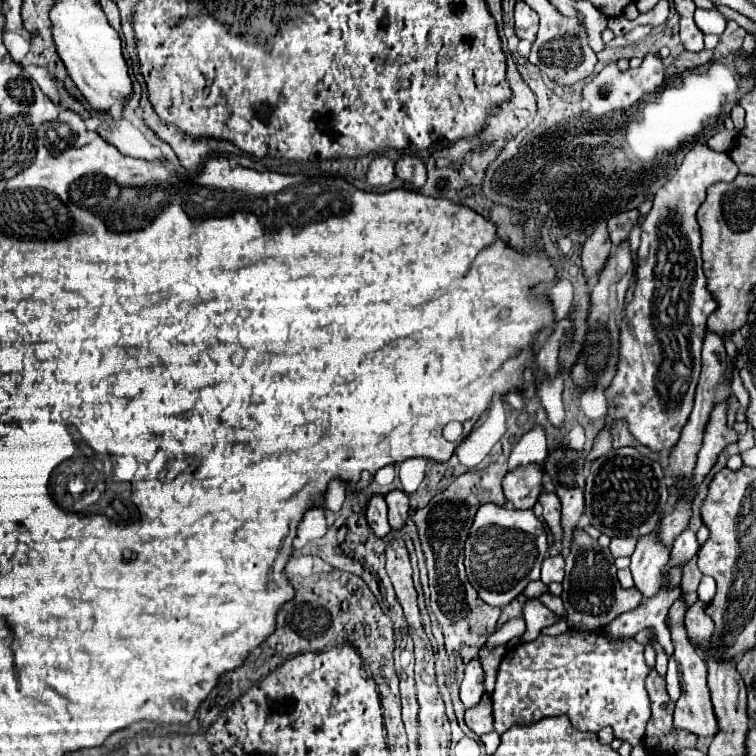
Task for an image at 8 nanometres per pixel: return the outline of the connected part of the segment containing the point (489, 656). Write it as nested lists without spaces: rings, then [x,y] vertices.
[[[505,644],[505,646],[491,648],[491,650],[485,650],[485,648],[479,650],[479,657],[481,658],[482,667],[485,671],[484,688],[487,696],[491,696],[491,692],[494,691],[497,666],[499,666],[501,658],[505,656],[505,652],[507,652],[507,644]]]

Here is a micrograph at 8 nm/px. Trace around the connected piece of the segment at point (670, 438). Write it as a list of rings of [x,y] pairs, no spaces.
[[[707,144],[691,148],[675,176],[657,190],[653,208],[641,224],[641,246],[637,252],[637,282],[633,300],[625,306],[619,322],[619,364],[613,382],[607,386],[605,396],[609,402],[609,418],[625,420],[635,440],[657,454],[669,454],[679,442],[681,430],[693,408],[695,388],[701,372],[701,344],[705,338],[707,316],[715,310],[713,296],[705,286],[701,268],[701,228],[697,224],[697,210],[705,200],[705,192],[715,182],[731,182],[739,174],[737,166],[725,152],[715,152]]]

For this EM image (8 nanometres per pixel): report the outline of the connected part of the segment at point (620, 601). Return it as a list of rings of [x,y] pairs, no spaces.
[[[575,528],[571,538],[571,550],[565,556],[565,578],[563,578],[563,604],[567,610],[567,624],[573,630],[599,630],[613,622],[619,612],[633,610],[641,604],[643,594],[633,586],[625,590],[617,580],[615,560],[609,548],[601,548],[585,530]]]

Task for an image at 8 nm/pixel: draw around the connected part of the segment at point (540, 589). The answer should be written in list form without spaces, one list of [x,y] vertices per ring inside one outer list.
[[[540,580],[529,582],[529,586],[525,588],[525,596],[527,598],[539,598],[541,594],[545,594],[548,591],[548,586],[543,584]]]

